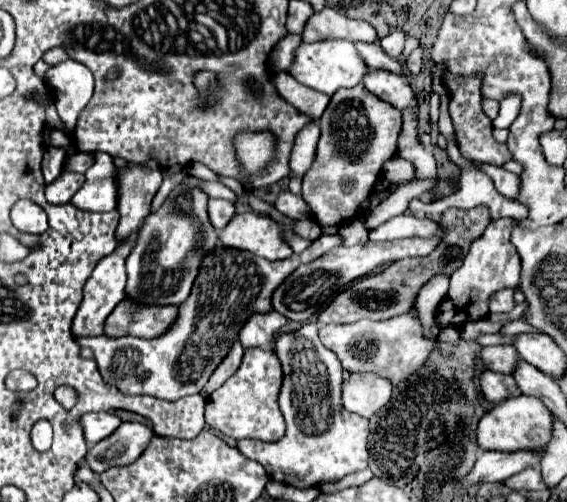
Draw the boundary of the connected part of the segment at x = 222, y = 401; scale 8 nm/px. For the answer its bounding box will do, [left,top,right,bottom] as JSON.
[205,348,285,442]

